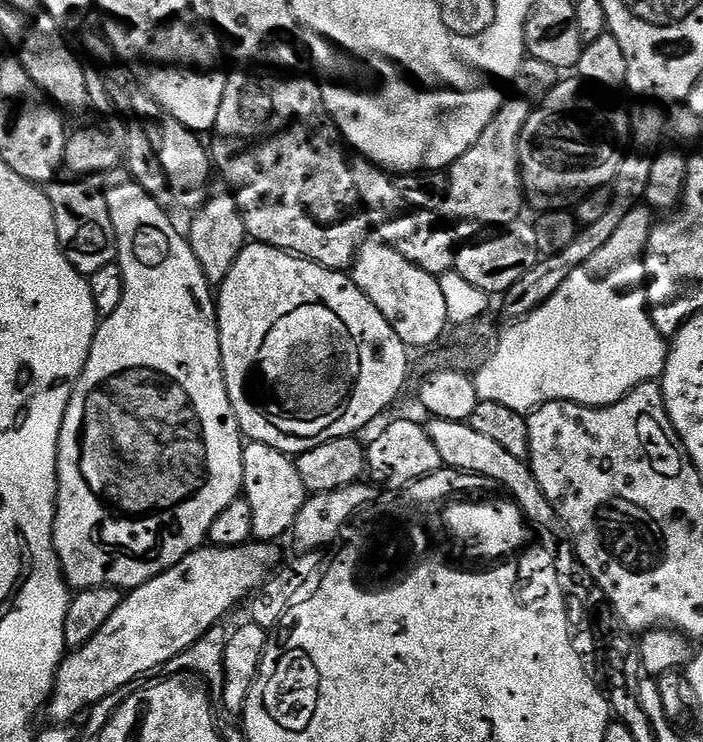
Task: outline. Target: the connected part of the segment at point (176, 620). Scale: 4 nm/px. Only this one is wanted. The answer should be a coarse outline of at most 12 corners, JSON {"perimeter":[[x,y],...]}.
{"perimeter":[[277,545],[201,546],[131,589],[60,661],[68,726],[200,640],[277,571]]}

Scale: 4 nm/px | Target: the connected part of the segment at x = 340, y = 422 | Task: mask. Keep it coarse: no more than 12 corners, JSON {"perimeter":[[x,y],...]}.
{"perimeter":[[248,242],[215,302],[253,444],[399,398],[408,345],[347,271]]}

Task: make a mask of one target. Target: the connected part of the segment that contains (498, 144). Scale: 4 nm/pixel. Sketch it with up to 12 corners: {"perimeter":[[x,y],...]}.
{"perimeter":[[505,99],[447,169],[442,216],[472,238],[521,219],[533,105]]}

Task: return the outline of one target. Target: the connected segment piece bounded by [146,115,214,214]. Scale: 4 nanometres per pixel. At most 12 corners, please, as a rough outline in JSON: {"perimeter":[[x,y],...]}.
{"perimeter":[[182,122],[147,125],[175,207],[195,213],[214,180],[209,149]]}

